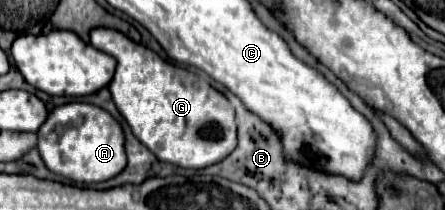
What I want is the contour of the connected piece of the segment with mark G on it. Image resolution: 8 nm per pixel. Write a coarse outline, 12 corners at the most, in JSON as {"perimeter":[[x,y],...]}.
{"perimeter":[[117,29],[113,101],[159,161],[203,169],[235,149],[235,109],[205,79]]}

